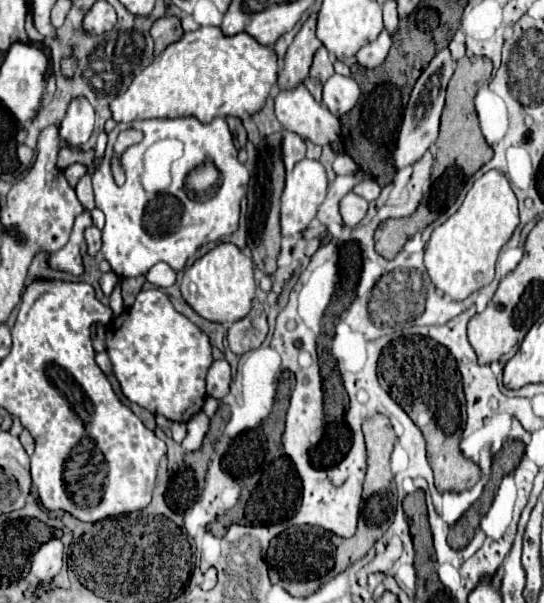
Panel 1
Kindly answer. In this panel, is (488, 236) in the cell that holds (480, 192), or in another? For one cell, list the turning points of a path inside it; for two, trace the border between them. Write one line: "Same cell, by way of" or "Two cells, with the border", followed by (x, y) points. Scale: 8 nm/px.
Same cell, by way of (490, 235)

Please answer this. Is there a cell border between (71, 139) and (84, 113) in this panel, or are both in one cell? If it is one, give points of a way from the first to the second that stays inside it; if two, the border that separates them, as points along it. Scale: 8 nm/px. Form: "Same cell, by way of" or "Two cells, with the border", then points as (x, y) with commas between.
Same cell, by way of (75, 126)

